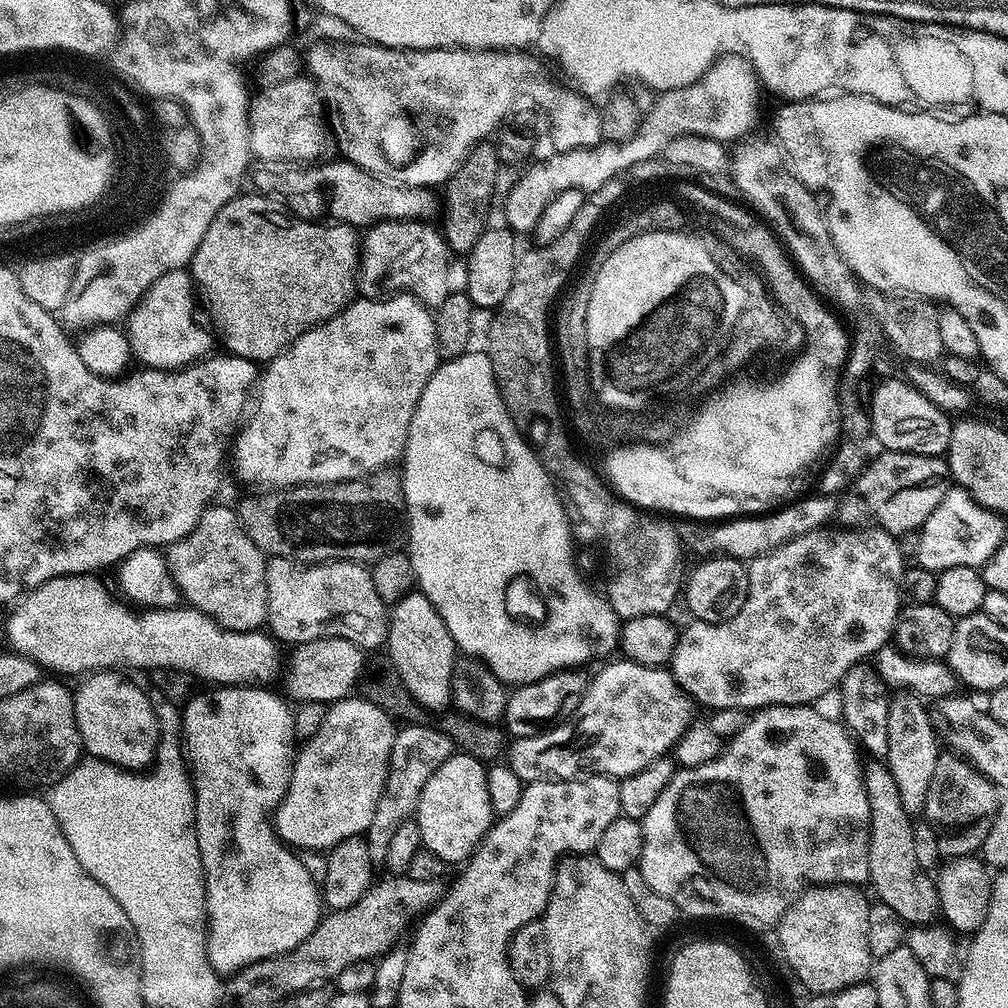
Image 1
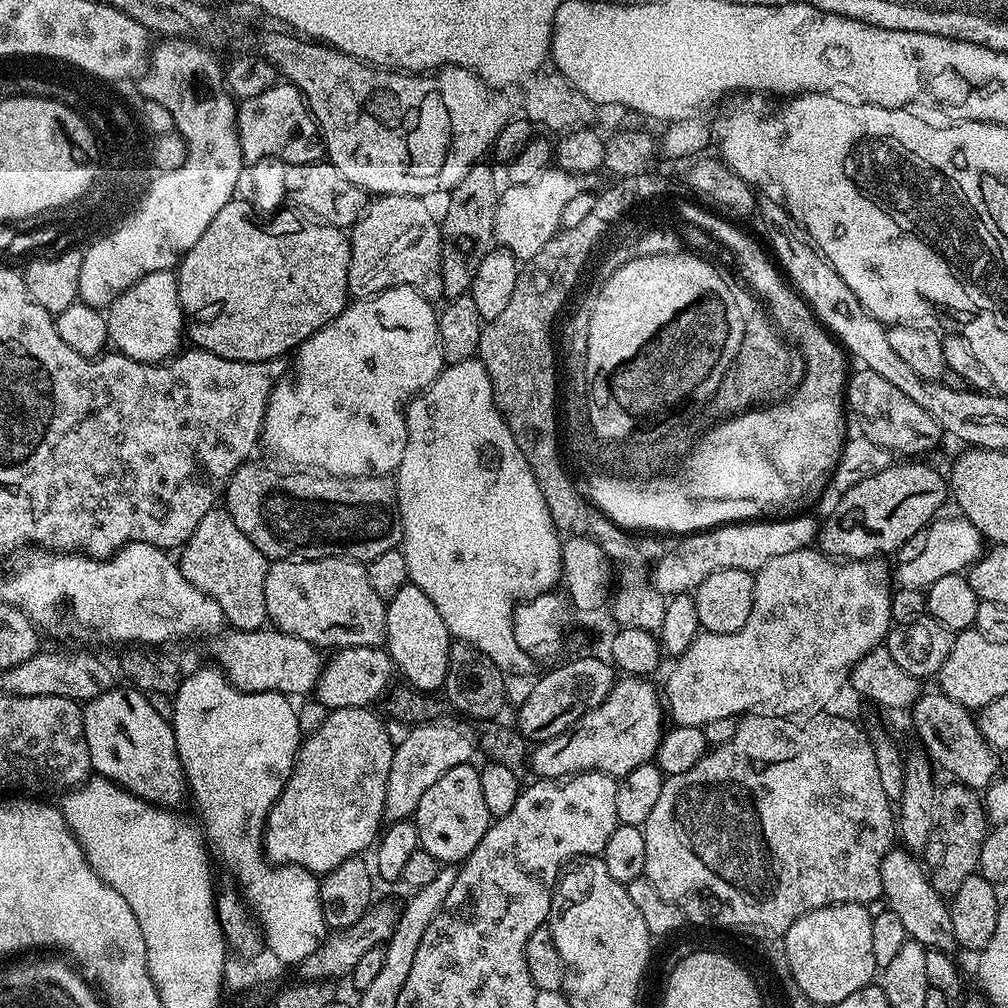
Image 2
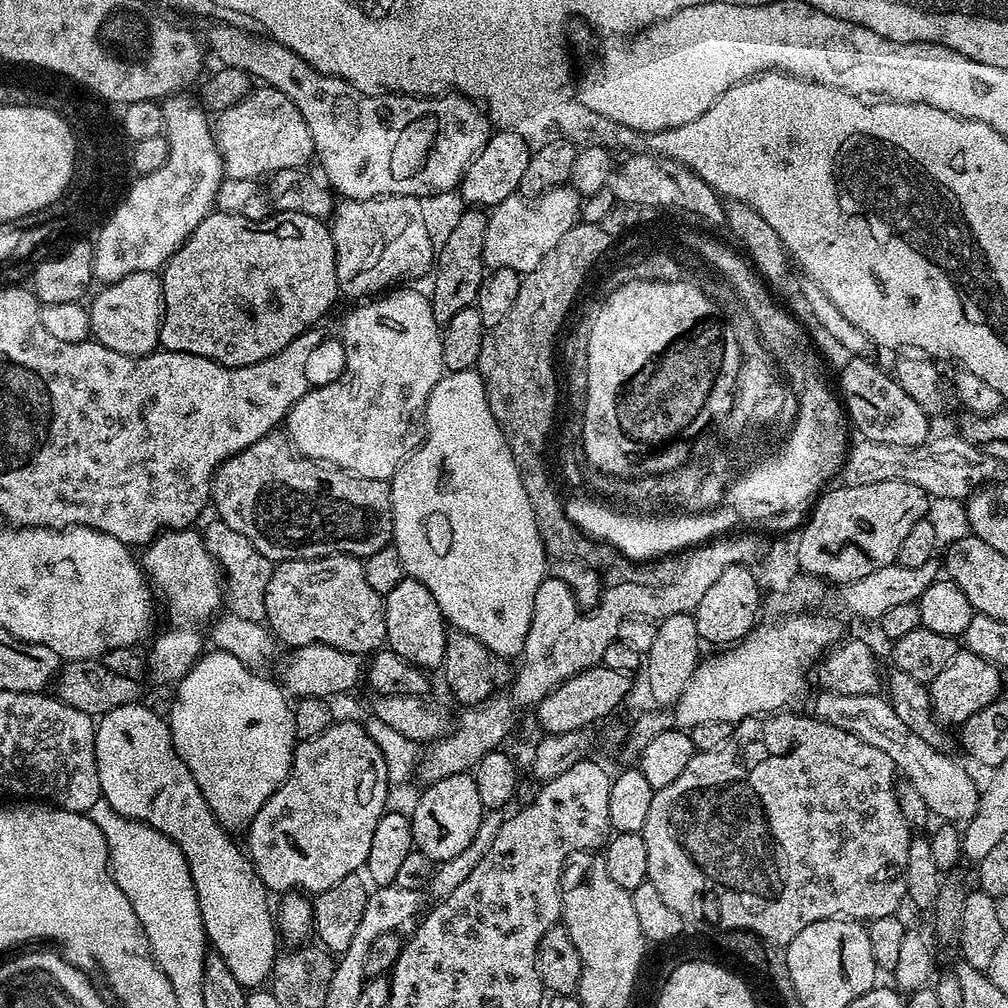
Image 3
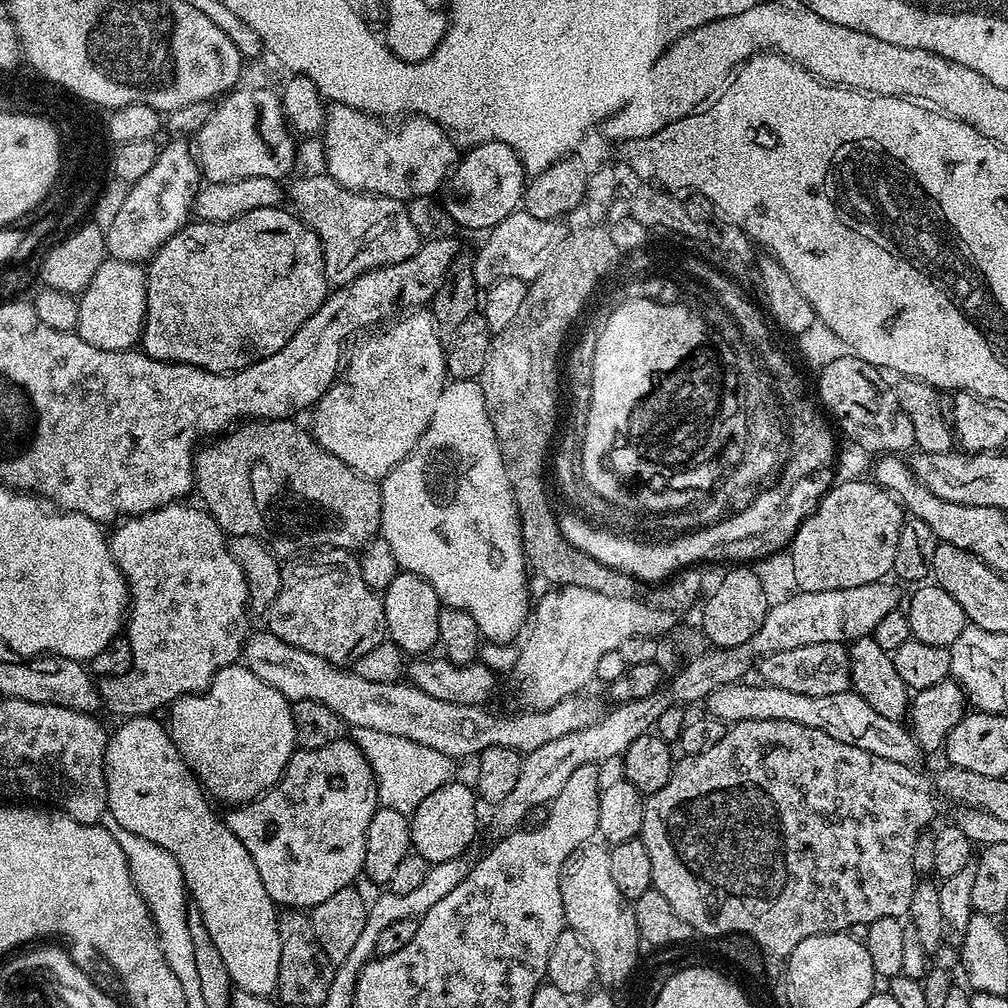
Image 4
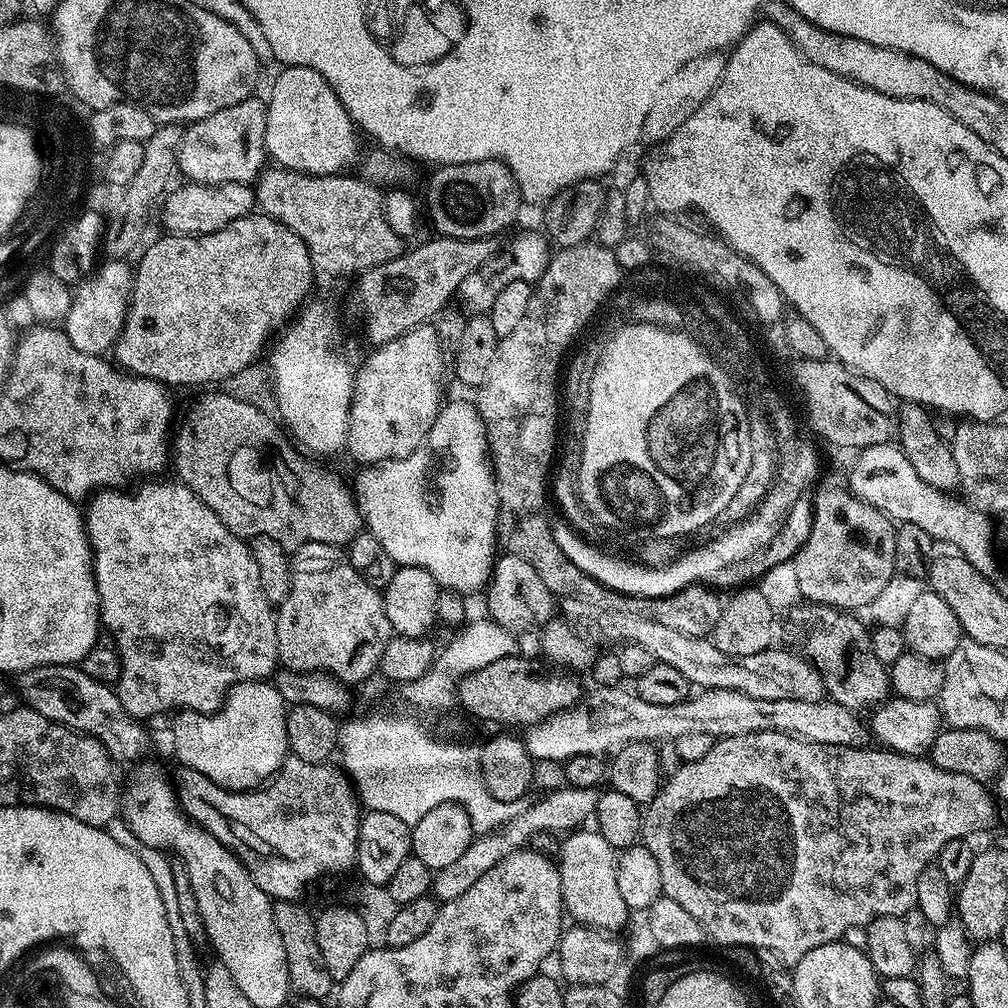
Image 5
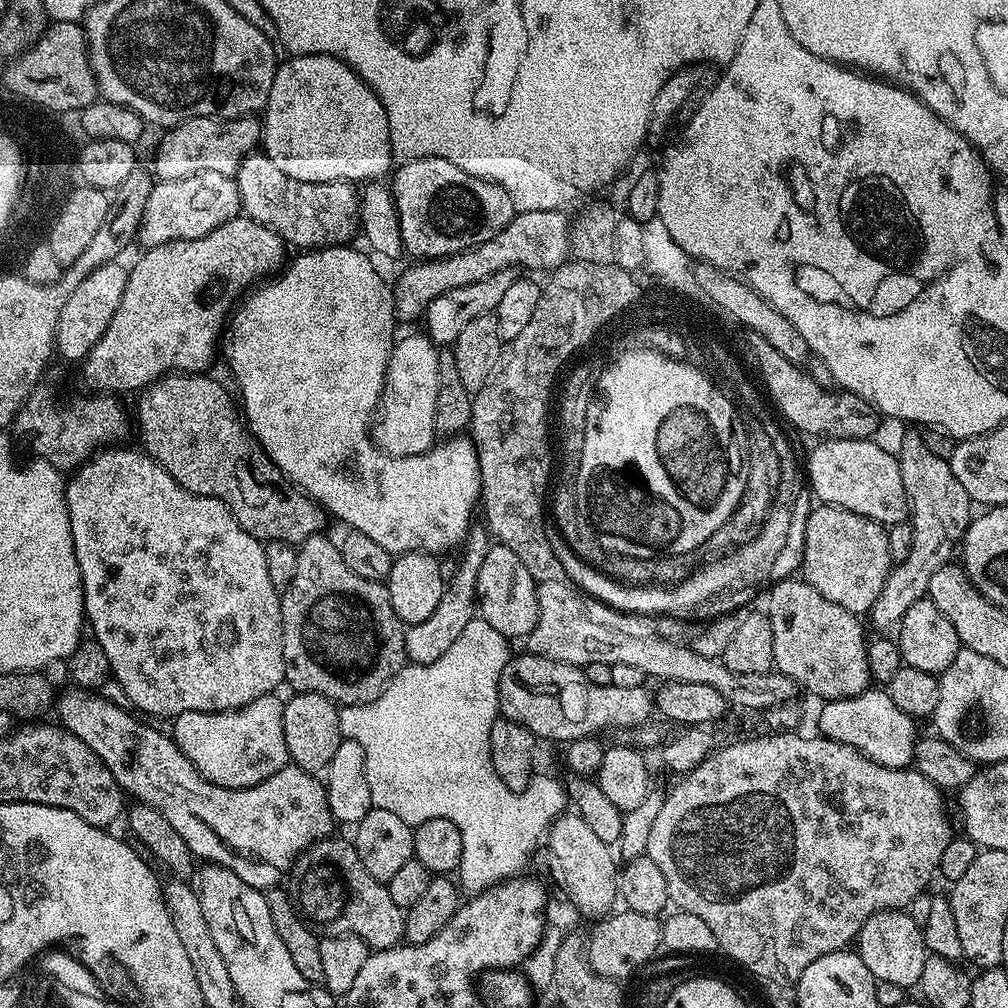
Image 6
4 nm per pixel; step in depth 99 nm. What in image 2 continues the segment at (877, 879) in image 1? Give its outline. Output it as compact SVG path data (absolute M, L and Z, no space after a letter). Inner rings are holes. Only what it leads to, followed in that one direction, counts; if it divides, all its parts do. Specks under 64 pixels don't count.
M900 846L893 847L892 851L887 852L882 858L880 873L883 899L888 900L887 911L898 914L902 926L906 926L909 940L916 940L923 948L934 952L955 953L958 945L952 929L952 913L949 905L936 893L929 873L923 872L916 860L917 857L913 853Z

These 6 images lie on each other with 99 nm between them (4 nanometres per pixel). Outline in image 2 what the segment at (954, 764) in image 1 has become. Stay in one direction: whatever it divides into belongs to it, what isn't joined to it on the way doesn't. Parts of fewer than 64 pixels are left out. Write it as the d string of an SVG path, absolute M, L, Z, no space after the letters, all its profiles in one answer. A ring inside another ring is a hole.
M959 782L949 785L949 788L941 787L938 792L938 834L944 840L942 862L935 864L930 872L934 890L943 898L958 894L958 886L962 886L966 878L977 875L982 842L990 831L990 821L977 793Z

